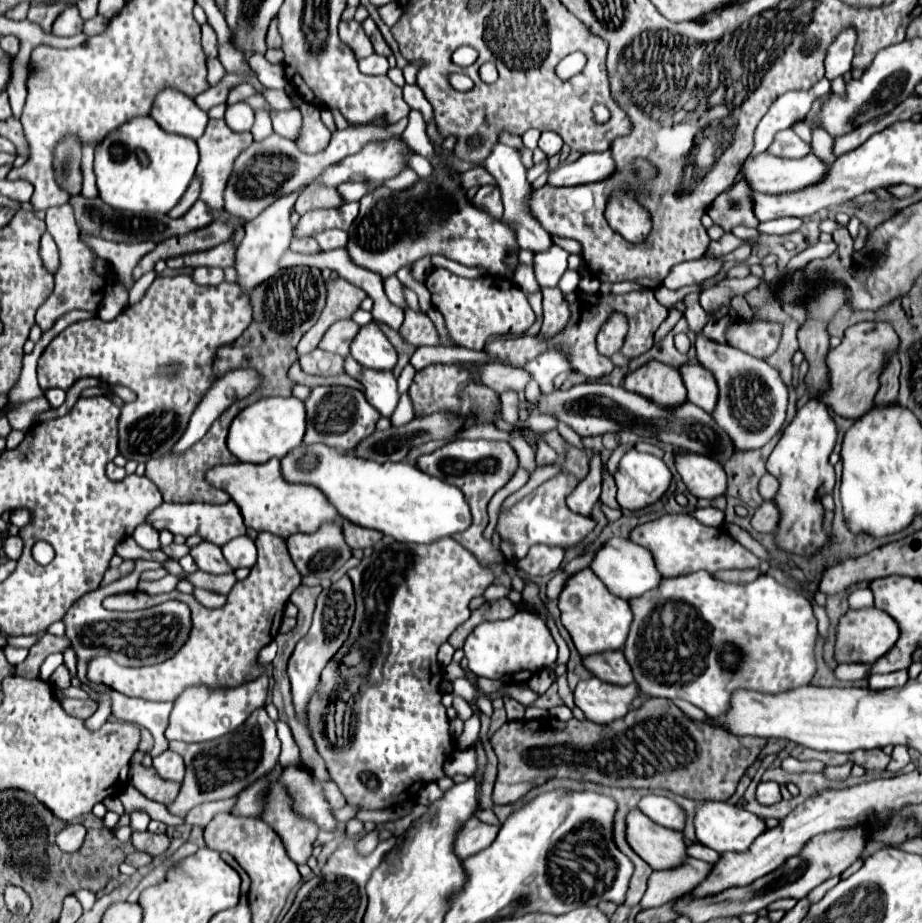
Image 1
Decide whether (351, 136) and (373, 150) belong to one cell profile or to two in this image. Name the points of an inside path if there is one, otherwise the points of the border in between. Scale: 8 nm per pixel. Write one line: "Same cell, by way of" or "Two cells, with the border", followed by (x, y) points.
Two cells, with the border (309, 184), (328, 165), (344, 160), (344, 157), (352, 156), (354, 153), (359, 152), (368, 141), (384, 140), (390, 135), (402, 135)

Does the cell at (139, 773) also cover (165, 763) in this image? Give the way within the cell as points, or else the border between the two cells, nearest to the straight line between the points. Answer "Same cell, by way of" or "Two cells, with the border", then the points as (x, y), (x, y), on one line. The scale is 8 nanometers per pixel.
Two cells, with the border (153, 764), (154, 767), (158, 770), (160, 777), (180, 783)

